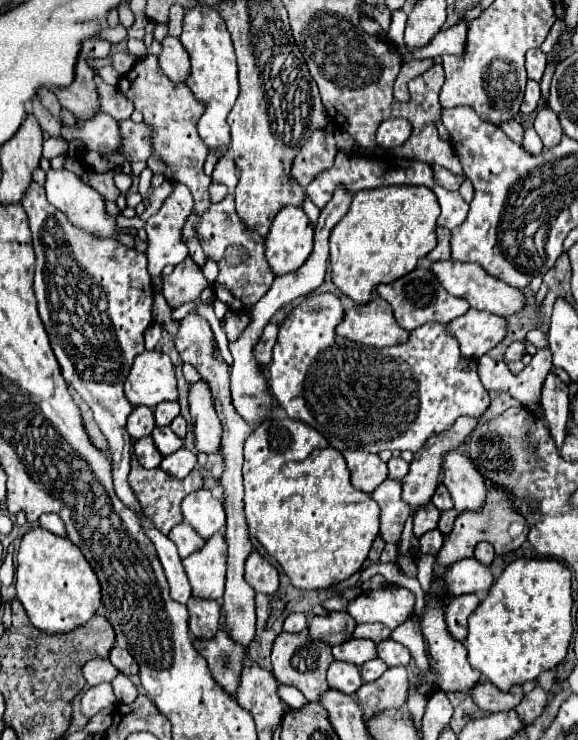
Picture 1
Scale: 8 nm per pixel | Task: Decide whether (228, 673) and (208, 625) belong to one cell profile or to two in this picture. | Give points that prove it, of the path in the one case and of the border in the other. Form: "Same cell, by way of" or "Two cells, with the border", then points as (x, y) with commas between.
Two cells, with the border (193, 639), (209, 640), (210, 638), (214, 638), (216, 632), (218, 632), (218, 630), (220, 630), (222, 626)

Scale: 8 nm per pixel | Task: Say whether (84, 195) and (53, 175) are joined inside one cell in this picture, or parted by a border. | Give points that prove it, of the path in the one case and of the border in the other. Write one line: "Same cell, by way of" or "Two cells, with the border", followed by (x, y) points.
Same cell, by way of (69, 190)

